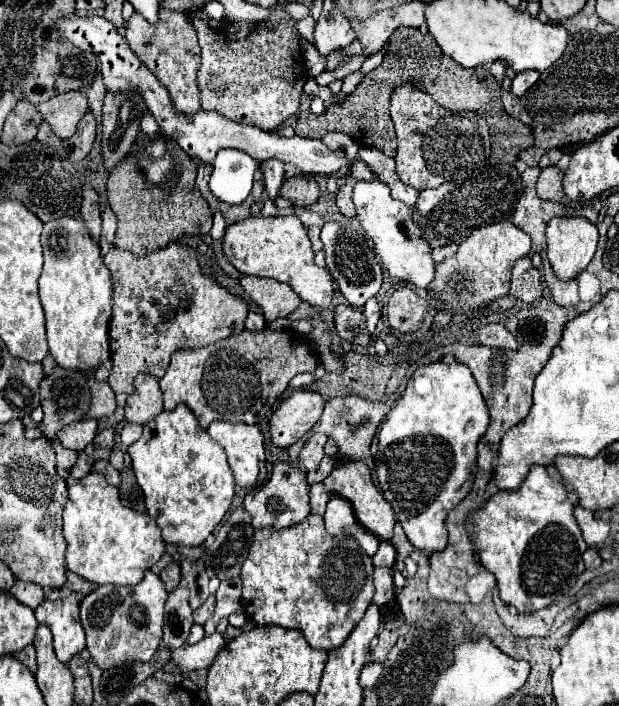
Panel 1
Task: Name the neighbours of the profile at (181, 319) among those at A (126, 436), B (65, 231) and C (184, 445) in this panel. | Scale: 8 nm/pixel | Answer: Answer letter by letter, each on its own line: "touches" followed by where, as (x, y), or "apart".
A: apart
B: touches (111, 306)
C: apart

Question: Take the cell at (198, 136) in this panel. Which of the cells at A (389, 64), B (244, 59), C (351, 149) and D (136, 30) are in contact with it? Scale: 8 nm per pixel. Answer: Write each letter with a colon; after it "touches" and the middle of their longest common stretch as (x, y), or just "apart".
A: touches (307, 138)
B: touches (244, 122)
C: touches (336, 149)
D: touches (157, 80)

